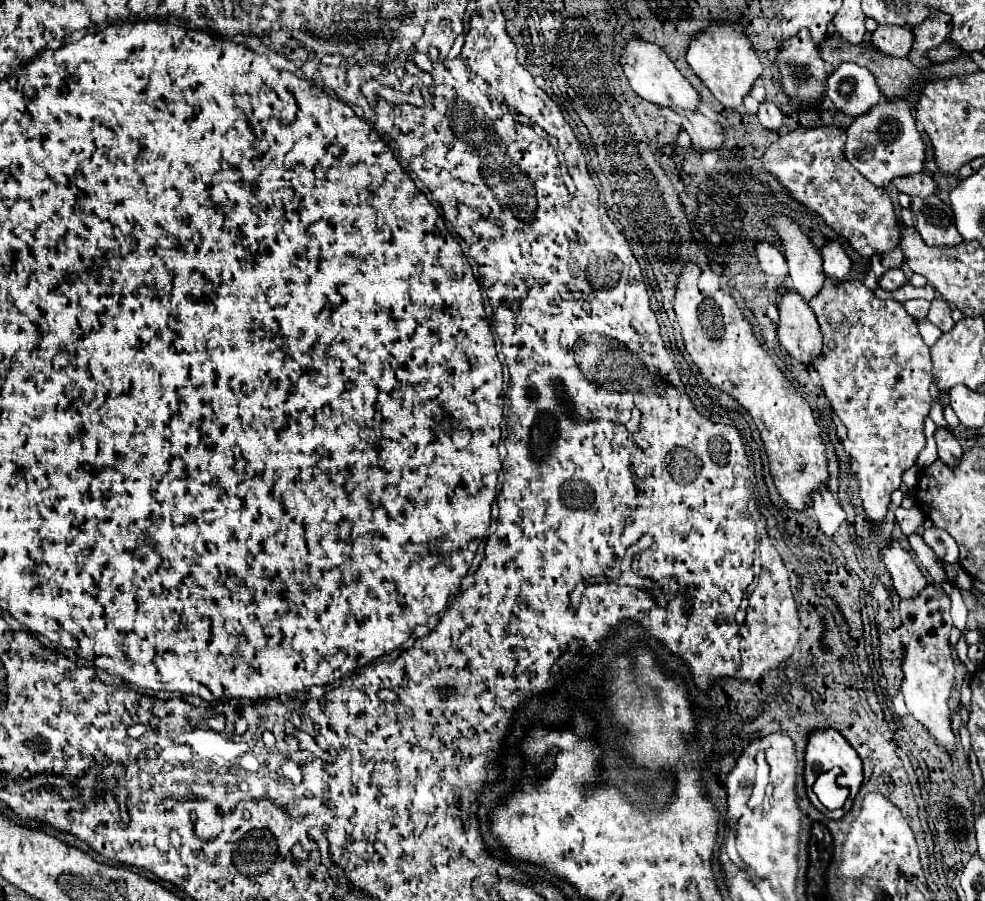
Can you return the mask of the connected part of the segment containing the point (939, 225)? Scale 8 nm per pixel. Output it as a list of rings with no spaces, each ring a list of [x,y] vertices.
[[[914,197],[912,213],[916,217],[916,231],[930,247],[956,247],[964,241],[954,225],[954,213],[950,205],[938,197]]]

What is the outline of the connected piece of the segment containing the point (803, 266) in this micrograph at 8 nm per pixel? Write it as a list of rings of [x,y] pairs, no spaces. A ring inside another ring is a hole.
[[[778,213],[768,217],[768,225],[772,225],[782,239],[782,249],[790,267],[794,291],[804,301],[812,301],[824,285],[822,257],[818,255],[806,233],[792,219]]]

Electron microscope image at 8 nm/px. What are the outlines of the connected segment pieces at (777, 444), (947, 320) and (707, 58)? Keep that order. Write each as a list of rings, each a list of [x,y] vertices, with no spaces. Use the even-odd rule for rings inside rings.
[[[686,263],[678,281],[678,291],[676,291],[676,301],[674,301],[674,311],[678,325],[682,329],[682,339],[684,347],[690,353],[694,365],[698,367],[700,375],[704,381],[708,381],[712,387],[728,393],[734,397],[744,411],[750,413],[752,421],[756,423],[760,431],[760,439],[764,443],[766,455],[770,459],[770,475],[774,479],[774,485],[780,493],[780,497],[786,501],[786,505],[794,511],[804,511],[806,505],[812,501],[812,493],[818,491],[822,485],[828,483],[828,457],[826,457],[826,445],[820,437],[820,429],[814,421],[812,409],[808,401],[792,387],[792,383],[784,377],[784,373],[774,365],[774,359],[762,349],[762,345],[756,341],[752,325],[744,319],[740,309],[736,307],[734,299],[724,293],[712,293],[704,295],[698,289],[698,277],[700,277],[700,267],[694,263]]]
[[[936,297],[930,305],[930,311],[928,311],[928,317],[926,317],[930,323],[934,323],[942,333],[948,333],[952,327],[954,327],[954,321],[950,317],[950,307],[948,303],[942,299],[942,297]]]
[[[710,25],[706,33],[698,33],[696,39],[690,41],[686,61],[700,81],[710,89],[710,93],[728,109],[740,107],[744,97],[754,87],[754,81],[762,75],[762,63],[758,61],[756,51],[750,39],[742,33],[740,25]]]

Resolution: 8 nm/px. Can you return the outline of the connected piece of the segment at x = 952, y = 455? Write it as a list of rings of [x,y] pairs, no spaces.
[[[936,429],[934,437],[936,437],[936,445],[938,445],[938,459],[942,463],[946,463],[948,467],[956,467],[962,459],[962,447],[960,447],[958,439],[946,429]]]

